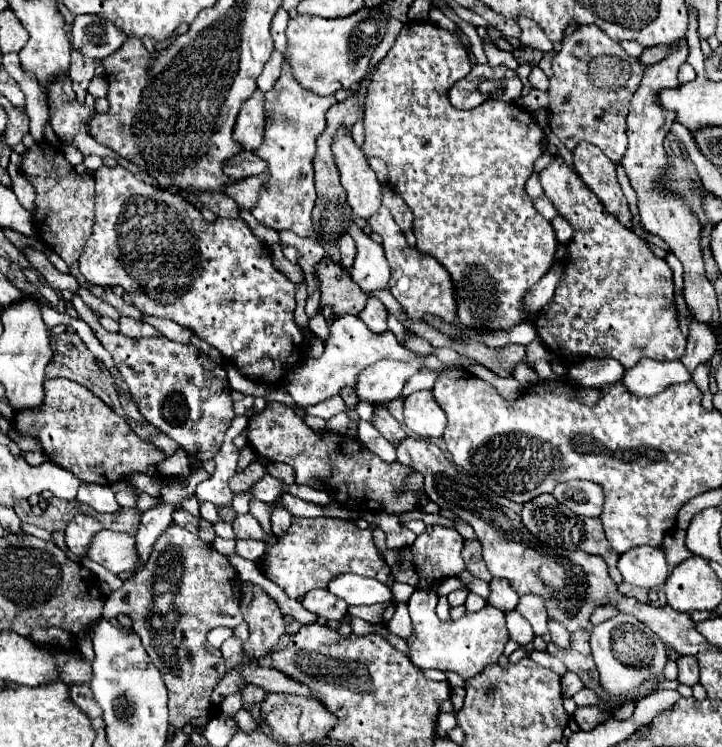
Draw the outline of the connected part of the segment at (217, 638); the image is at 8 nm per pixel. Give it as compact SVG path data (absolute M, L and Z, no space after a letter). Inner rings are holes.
M219 626L219 628L213 628L213 630L207 634L207 640L209 640L209 644L213 644L215 648L219 648L231 634L233 634L233 630L229 630L229 628L225 628L225 626Z

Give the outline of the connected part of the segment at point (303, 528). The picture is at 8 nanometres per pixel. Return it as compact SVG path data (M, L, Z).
M293 518L289 532L275 546L267 548L263 562L267 564L265 576L297 600L313 588L325 588L329 578L345 572L369 576L385 585L389 582L389 566L381 560L371 530L361 530L353 520L341 518Z

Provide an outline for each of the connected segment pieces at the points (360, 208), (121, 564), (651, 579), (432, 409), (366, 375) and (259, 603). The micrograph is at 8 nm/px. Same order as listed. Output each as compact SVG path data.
M337 132L331 148L341 174L341 184L347 192L347 202L353 208L353 216L369 222L383 198L375 172L369 168L365 154L353 144L349 132Z
M101 530L87 552L89 560L105 566L113 574L131 572L139 562L139 550L135 544L135 536L127 532Z
M653 546L631 548L629 552L619 556L617 566L623 574L623 582L645 590L661 586L669 576L669 566L665 562L663 550Z
M431 390L413 392L405 398L405 426L427 438L439 438L447 426L445 412L435 404Z
M415 358L413 362L395 362L381 360L367 366L355 384L357 398L369 400L373 404L387 404L401 396L405 382L423 366L423 358Z
M241 582L241 608L251 632L243 644L243 654L253 652L253 656L265 656L287 634L287 624L273 598L251 582Z

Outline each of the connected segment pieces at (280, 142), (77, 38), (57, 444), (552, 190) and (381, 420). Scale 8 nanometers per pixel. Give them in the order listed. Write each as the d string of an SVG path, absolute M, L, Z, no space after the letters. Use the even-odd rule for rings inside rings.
M285 60L283 72L273 90L265 94L265 142L255 152L269 164L269 190L259 192L259 202L251 214L267 228L277 232L293 230L299 236L315 236L311 210L315 204L313 166L315 140L325 128L325 112L335 104L333 96L315 96L305 90L291 74L291 66Z
M93 14L75 16L71 36L73 48L77 48L83 56L95 62L117 52L121 44L127 40L125 32L119 30L111 20L103 20L101 16Z
M67 378L45 380L43 404L19 410L13 416L13 430L19 436L35 438L51 462L73 472L79 480L93 484L109 486L133 472L157 474L155 464L165 458L153 444L139 440L127 422L93 392Z
M555 156L555 160L553 160L547 168L543 168L543 170L539 172L539 176L541 176L541 186L543 186L543 190L545 190L545 196L557 206L557 212L559 212L563 218L567 218L569 224L571 224L573 230L575 230L571 242L567 244L567 256L565 256L565 260L563 260L563 262L565 262L563 278L559 280L559 284L557 284L557 288L555 288L555 296L553 296L551 302L537 314L537 320L535 320L535 328L537 328L537 334L539 334L541 342L543 342L555 356L559 356L561 360L569 360L571 356L615 358L615 360L619 360L619 362L623 364L623 368L633 368L633 366L635 366L639 360L643 360L643 358L651 358L651 360L659 360L659 362L665 362L665 360L681 360L683 354L685 354L685 344L687 344L687 342L685 342L685 338L683 338L683 334L681 334L681 330L679 330L679 326L677 326L677 308L675 308L675 298L673 298L673 270L667 266L667 262L661 260L661 258L657 258L657 256L649 250L647 242L641 240L639 236L635 236L633 230L621 226L621 224L617 222L617 218L605 210L605 206L599 202L599 198L583 184L583 180L575 174L575 170L569 168L559 156Z
M375 406L373 412L373 420L371 424L383 434L383 438L387 438L389 442L397 442L401 438L405 438L407 434L403 432L403 428L399 426L399 422L389 414L389 410L385 406Z

